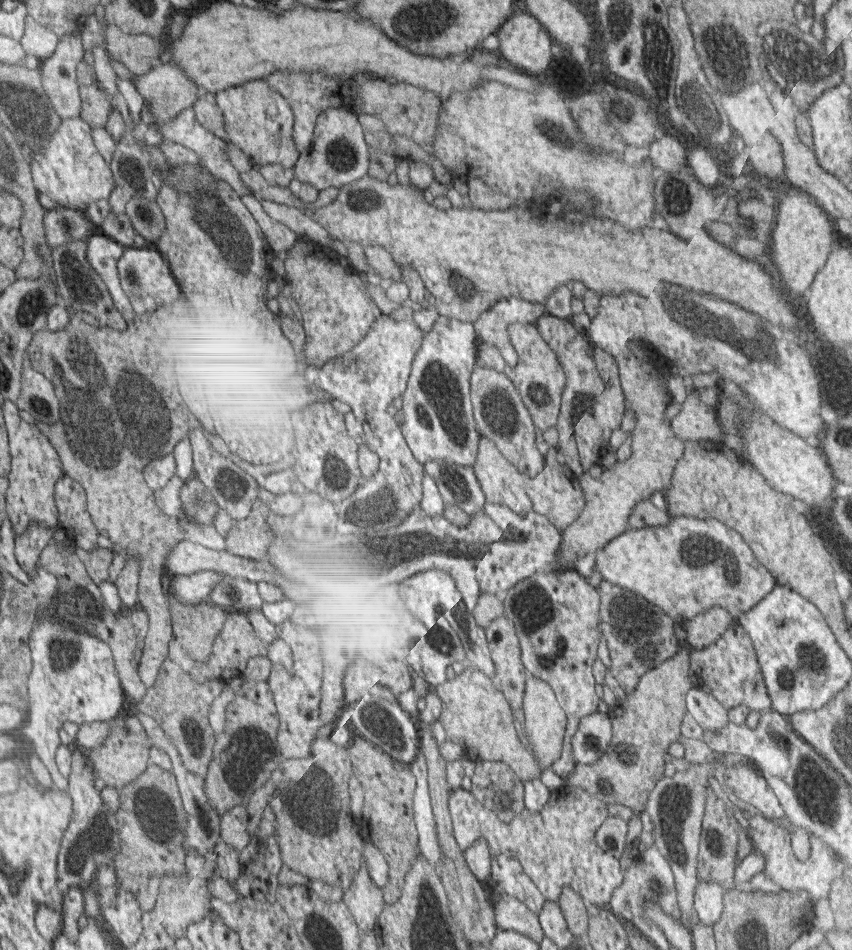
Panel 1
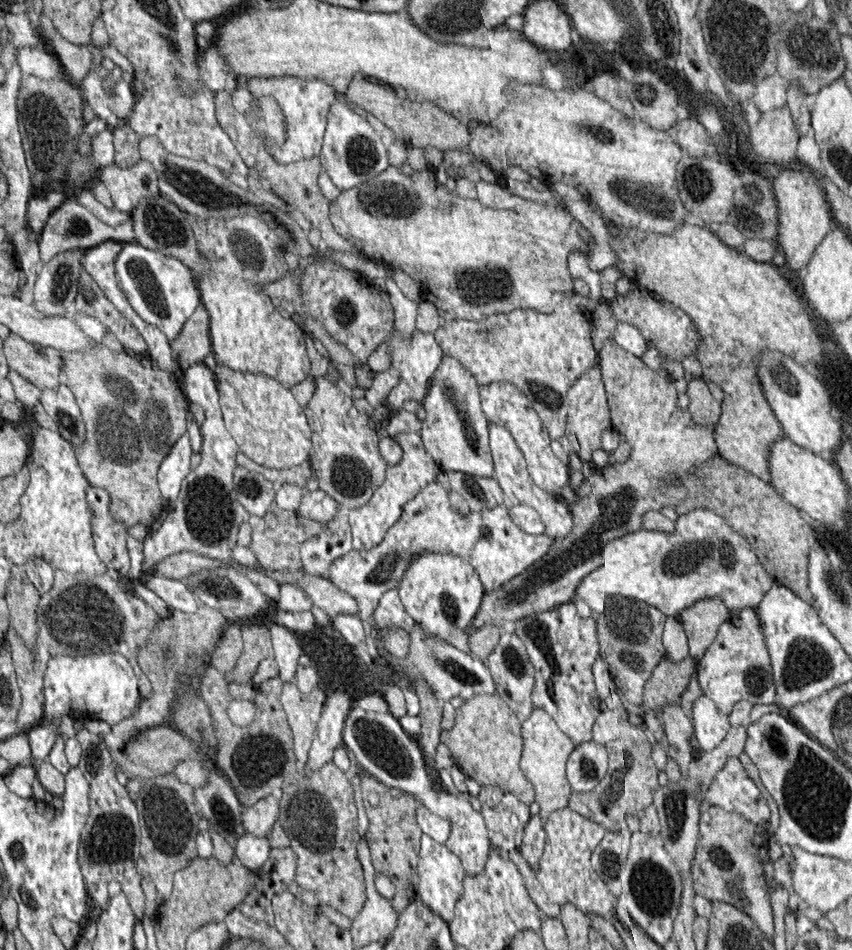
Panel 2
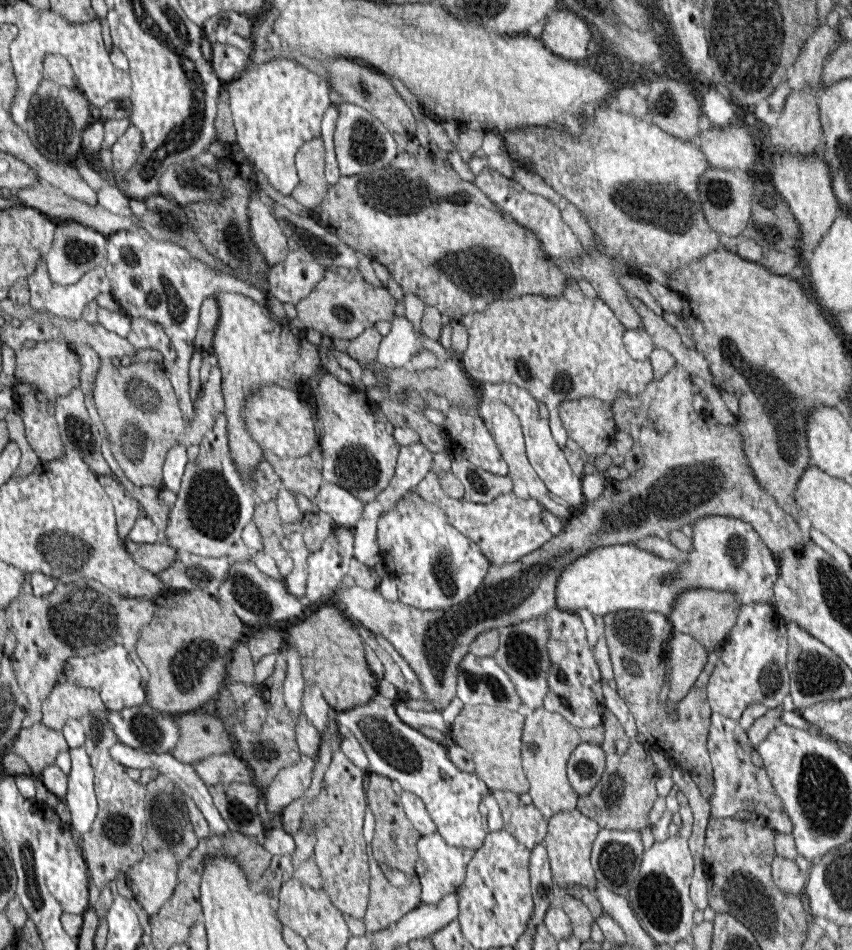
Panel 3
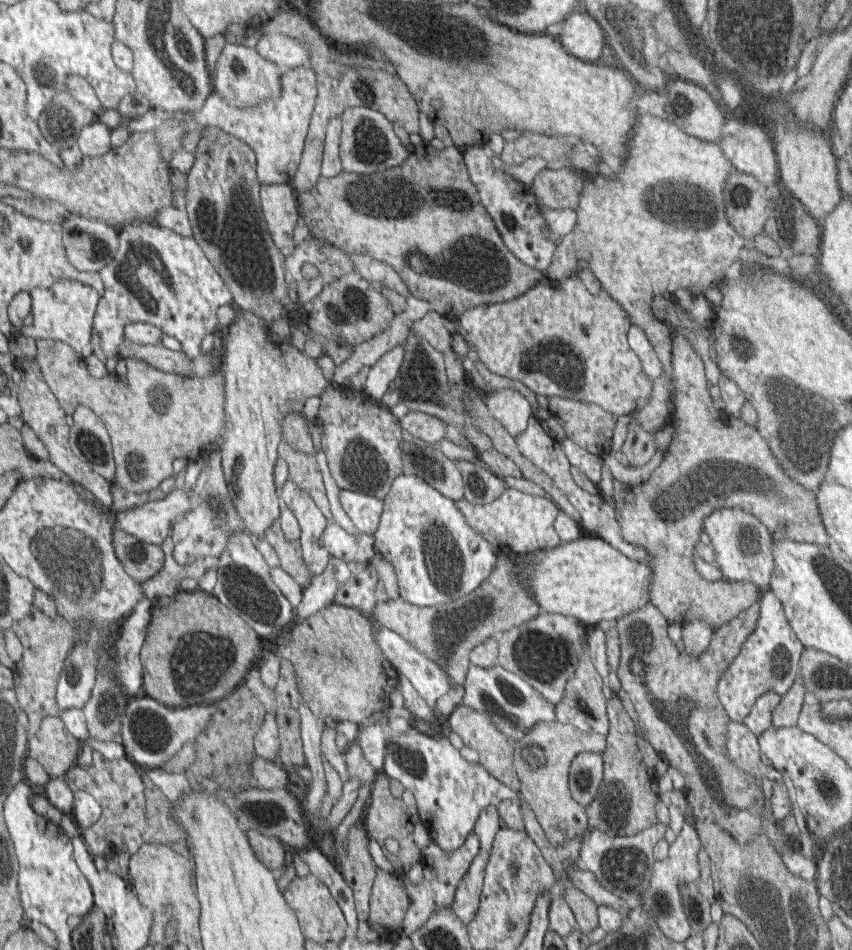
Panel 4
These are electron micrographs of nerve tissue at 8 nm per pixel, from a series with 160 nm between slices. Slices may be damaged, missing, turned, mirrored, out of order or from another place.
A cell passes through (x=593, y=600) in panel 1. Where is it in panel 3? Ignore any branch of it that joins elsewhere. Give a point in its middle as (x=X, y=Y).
(x=574, y=676)

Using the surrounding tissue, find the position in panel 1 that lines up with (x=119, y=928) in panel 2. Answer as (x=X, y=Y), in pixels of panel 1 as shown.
(x=111, y=928)

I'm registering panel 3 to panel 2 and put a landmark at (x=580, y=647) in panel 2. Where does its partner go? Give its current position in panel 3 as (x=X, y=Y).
(x=579, y=638)

